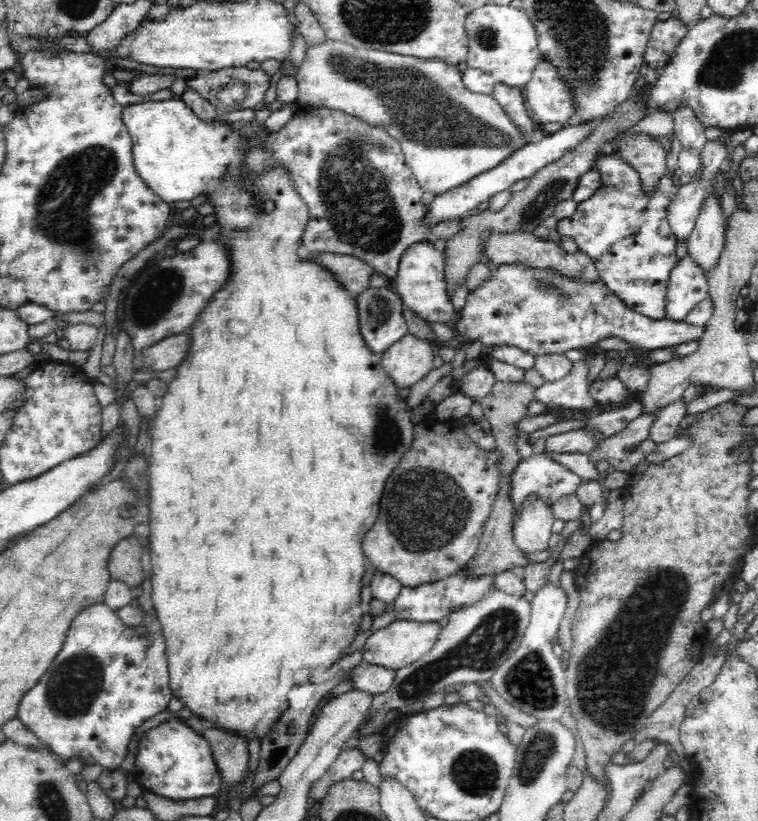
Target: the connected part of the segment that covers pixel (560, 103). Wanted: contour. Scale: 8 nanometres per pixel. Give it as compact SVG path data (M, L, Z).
M542 56L524 90L526 95L523 98L540 123L558 122L564 127L577 122L570 90L559 80L554 66Z

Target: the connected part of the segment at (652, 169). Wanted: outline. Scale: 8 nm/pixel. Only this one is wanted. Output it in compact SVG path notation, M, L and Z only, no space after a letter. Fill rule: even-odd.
M620 136L622 139L612 148L604 152L608 155L618 153L627 165L639 173L640 181L644 186L646 195L654 195L662 178L668 176L666 166L666 153L658 140L652 136Z

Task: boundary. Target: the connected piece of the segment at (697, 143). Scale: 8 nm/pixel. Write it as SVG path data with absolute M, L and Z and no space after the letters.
M682 106L674 112L673 122L675 135L678 142L682 145L682 150L700 155L708 142L705 138L705 127L694 116L693 110L689 106Z

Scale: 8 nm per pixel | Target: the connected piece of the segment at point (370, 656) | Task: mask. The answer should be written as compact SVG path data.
M396 620L370 636L363 648L363 659L367 663L391 668L403 668L425 656L438 643L443 627L439 622L415 623L412 620Z

